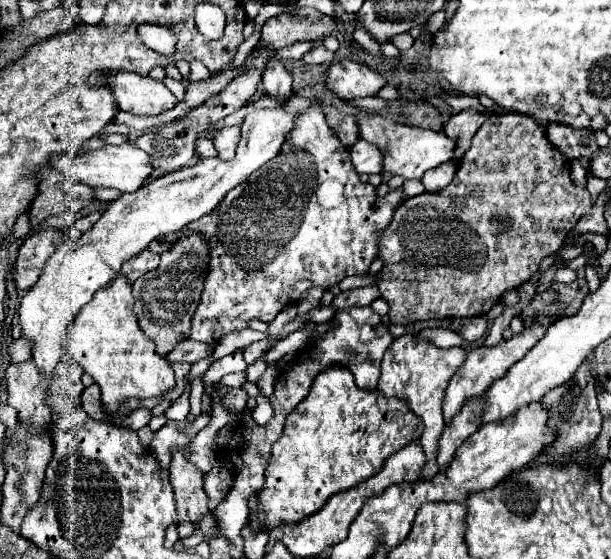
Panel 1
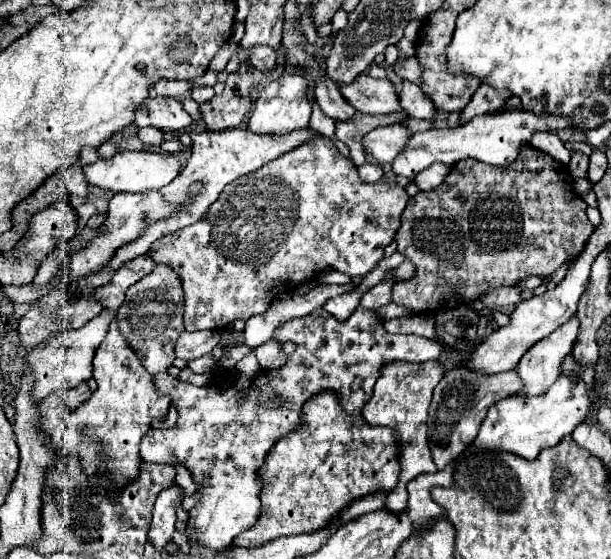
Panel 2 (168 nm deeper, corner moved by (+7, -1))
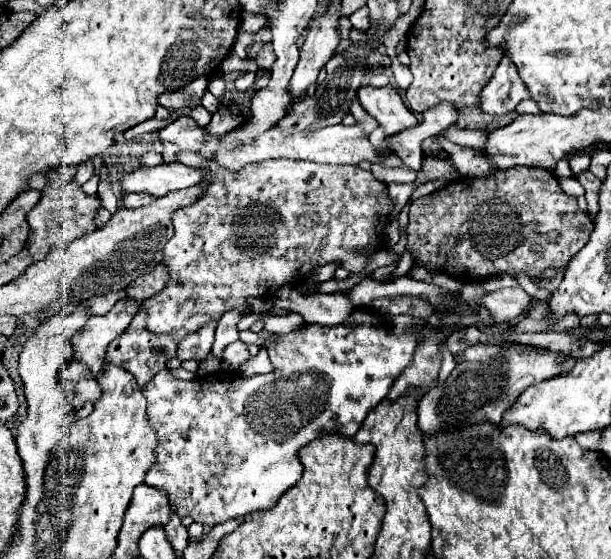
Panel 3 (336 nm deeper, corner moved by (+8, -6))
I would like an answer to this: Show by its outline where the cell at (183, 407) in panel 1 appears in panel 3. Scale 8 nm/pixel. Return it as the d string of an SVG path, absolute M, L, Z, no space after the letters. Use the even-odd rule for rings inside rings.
M228 310L224 312L224 316L220 318L220 324L216 328L216 340L212 346L212 354L222 358L222 350L226 344L230 344L232 340L238 340L238 322L240 322L242 314L240 310Z

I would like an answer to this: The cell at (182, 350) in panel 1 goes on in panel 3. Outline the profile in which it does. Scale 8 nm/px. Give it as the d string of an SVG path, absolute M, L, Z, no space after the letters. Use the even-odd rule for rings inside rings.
M208 322L208 326L202 326L196 334L186 336L178 346L178 358L180 360L204 360L210 354L212 342L214 342L214 330L218 322Z

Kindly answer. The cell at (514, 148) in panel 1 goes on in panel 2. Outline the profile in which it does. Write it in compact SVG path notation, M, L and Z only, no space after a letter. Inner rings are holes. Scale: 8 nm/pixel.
M521 145L521 151L519 151L519 157L507 165L507 169L503 167L493 167L493 165L485 165L477 159L463 159L459 161L451 173L445 177L443 185L439 185L437 189L433 191L419 191L415 197L409 199L407 207L405 207L405 213L401 215L401 227L399 231L395 233L395 241L397 241L397 251L401 255L405 255L405 259L409 259L413 265L415 265L415 275L409 279L409 281L395 281L393 285L393 293L391 293L391 299L393 303L401 305L401 307L407 307L411 313L435 313L437 309L441 307L447 307L449 301L455 301L459 305L469 305L473 301L477 301L481 295L485 295L487 291L491 289L497 289L497 287L517 287L525 277L529 275L551 275L553 271L557 271L563 263L571 261L573 255L577 255L579 251L583 251L589 235L593 233L593 225L589 223L587 219L587 205L583 199L575 197L573 193L573 187L571 187L571 173L567 169L567 165L551 159L549 155L545 155L543 151L531 147L531 145Z

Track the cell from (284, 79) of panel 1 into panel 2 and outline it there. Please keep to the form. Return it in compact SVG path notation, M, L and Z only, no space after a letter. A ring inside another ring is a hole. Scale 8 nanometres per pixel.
M265 45L253 47L251 51L251 63L257 71L271 71L276 66L277 53Z

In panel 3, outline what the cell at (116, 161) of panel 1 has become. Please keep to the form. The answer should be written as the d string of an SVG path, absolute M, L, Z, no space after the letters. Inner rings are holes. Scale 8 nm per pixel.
M174 162L154 168L136 168L130 174L124 174L120 184L124 192L146 192L152 196L164 196L174 190L198 186L202 178L202 170Z

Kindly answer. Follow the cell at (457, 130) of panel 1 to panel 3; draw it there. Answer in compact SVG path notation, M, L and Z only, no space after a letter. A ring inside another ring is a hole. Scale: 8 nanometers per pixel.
M504 56L502 62L498 64L490 84L482 90L482 100L480 100L480 108L486 114L492 116L502 116L512 112L522 100L528 100L528 88L524 86L522 78L518 76L518 70L514 66L514 62Z

